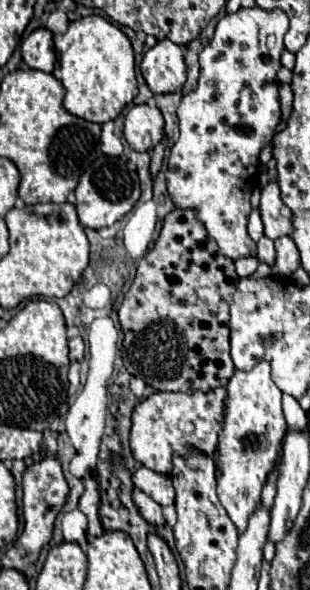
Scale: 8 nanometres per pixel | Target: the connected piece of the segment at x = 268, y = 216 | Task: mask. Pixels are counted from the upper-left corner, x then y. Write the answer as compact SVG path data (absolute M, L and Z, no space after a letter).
M268 184L262 188L260 214L262 214L262 222L264 222L264 234L268 238L276 240L280 236L292 236L292 232L294 232L292 212L282 202L278 184Z

